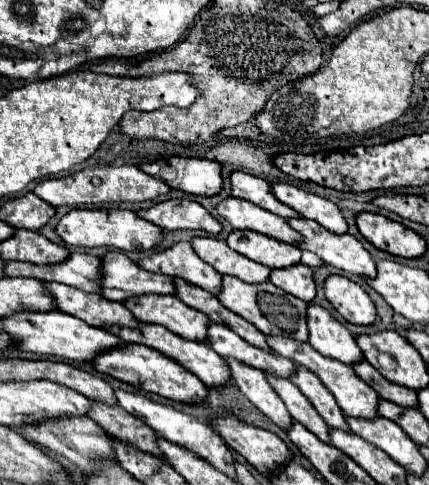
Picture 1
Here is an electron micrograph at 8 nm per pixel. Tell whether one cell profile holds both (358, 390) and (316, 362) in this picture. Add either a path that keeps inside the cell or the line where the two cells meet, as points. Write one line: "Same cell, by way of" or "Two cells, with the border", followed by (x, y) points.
Same cell, by way of (342, 370)

